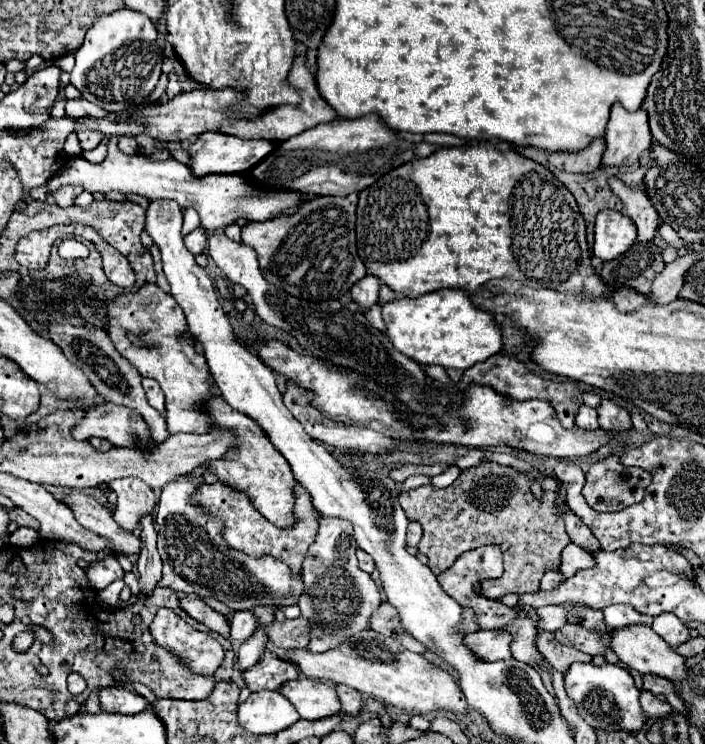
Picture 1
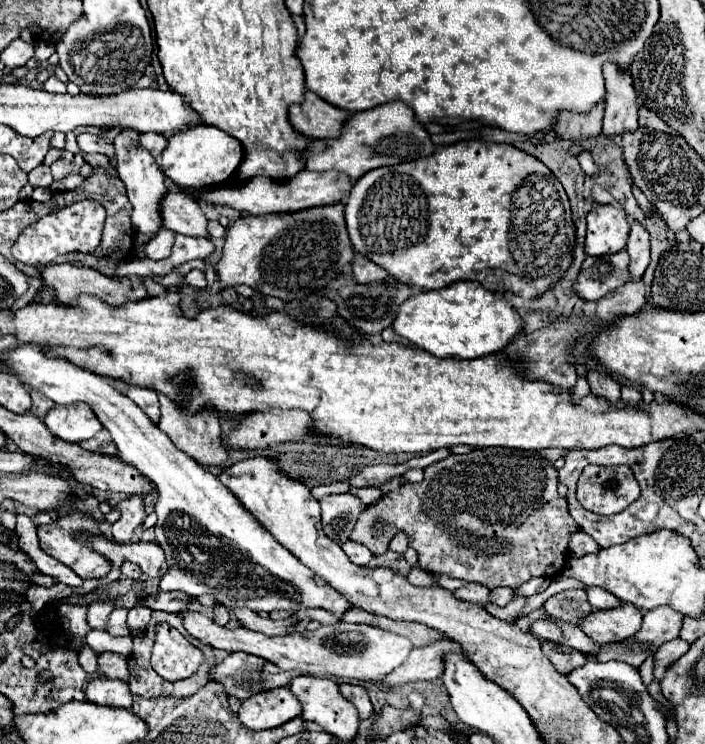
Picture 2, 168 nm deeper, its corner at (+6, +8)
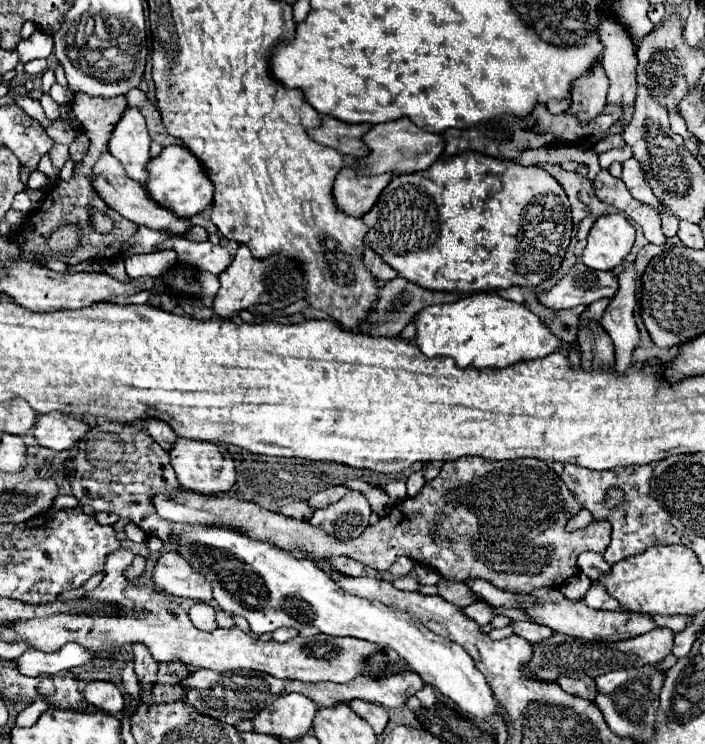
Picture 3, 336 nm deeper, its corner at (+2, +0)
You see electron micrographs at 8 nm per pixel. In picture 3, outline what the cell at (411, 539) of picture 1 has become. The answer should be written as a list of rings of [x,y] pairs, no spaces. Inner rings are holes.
[[[397,557],[397,561],[389,567],[389,573],[393,577],[405,577],[411,573],[411,569],[415,567],[415,561],[409,557]]]

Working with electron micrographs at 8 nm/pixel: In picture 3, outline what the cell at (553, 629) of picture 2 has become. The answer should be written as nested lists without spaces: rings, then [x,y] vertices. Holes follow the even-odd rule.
[[[513,621],[513,633],[521,635],[529,643],[539,643],[541,639],[549,637],[549,633],[553,633],[553,631],[549,631],[549,627],[541,627],[531,621]]]

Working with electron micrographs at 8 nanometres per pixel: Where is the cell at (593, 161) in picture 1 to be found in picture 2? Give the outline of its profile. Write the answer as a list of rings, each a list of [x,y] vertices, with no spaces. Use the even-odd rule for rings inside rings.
[[[599,103],[589,115],[569,115],[561,113],[561,119],[555,125],[555,137],[561,141],[585,141],[595,139],[601,133],[601,121],[603,121],[603,103]]]

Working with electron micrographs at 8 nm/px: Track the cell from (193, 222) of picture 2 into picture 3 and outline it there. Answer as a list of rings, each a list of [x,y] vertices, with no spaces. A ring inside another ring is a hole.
[[[105,151],[97,163],[93,165],[93,171],[91,171],[91,185],[93,189],[97,191],[97,195],[105,201],[105,205],[113,211],[117,211],[119,215],[123,215],[125,219],[131,219],[133,223],[137,225],[145,225],[145,227],[153,227],[155,231],[157,229],[169,229],[173,231],[175,235],[179,235],[181,231],[189,229],[191,223],[187,219],[181,219],[177,215],[173,215],[171,211],[163,211],[163,207],[157,207],[157,203],[151,203],[151,199],[147,197],[147,191],[143,189],[141,183],[137,183],[135,179],[127,177],[123,165],[109,153]]]

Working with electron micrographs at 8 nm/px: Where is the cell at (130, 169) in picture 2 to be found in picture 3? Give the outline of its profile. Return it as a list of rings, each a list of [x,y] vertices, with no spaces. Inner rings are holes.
[[[127,105],[109,139],[109,153],[113,153],[125,167],[131,179],[145,183],[145,163],[149,163],[149,133],[145,119],[137,107]]]

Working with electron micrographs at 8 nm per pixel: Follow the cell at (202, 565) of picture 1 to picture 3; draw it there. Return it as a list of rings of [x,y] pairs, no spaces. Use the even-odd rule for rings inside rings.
[[[201,525],[187,527],[185,535],[179,537],[179,555],[189,559],[193,569],[203,571],[219,607],[225,613],[245,617],[255,635],[273,633],[279,627],[301,629],[315,625],[325,635],[359,637],[381,647],[391,647],[425,683],[451,697],[465,717],[495,715],[505,721],[485,677],[477,671],[471,655],[463,647],[441,639],[421,621],[405,615],[405,611],[393,611],[393,607],[343,591],[313,561],[289,555],[265,541],[249,539],[239,531]]]

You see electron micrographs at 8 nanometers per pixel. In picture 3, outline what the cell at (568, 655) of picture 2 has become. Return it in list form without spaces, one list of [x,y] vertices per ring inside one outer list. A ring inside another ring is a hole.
[[[585,677],[585,679],[561,679],[559,683],[567,693],[571,695],[577,695],[581,699],[589,699],[589,701],[595,701],[597,697],[597,687],[595,687],[595,681]]]

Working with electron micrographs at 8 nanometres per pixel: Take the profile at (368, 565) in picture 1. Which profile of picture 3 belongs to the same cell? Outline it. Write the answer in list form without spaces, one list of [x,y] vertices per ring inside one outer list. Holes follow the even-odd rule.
[[[333,557],[333,559],[329,559],[329,565],[339,575],[347,575],[347,577],[359,577],[365,569],[365,565],[353,561],[353,559],[345,559],[345,557]]]

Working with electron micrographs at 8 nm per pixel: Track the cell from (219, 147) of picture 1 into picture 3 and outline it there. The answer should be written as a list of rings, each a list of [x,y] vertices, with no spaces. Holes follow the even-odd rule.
[[[179,145],[165,147],[159,153],[159,157],[155,157],[147,163],[145,169],[149,173],[149,179],[145,183],[147,195],[155,203],[159,203],[161,207],[173,211],[175,215],[179,215],[183,219],[189,219],[189,217],[201,213],[213,201],[213,183],[209,183],[209,179],[205,177],[201,163]]]

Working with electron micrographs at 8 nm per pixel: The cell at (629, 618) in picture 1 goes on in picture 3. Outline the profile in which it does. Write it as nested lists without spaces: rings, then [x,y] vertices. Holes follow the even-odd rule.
[[[593,583],[593,587],[583,597],[583,603],[593,609],[605,609],[605,611],[617,611],[621,605],[607,593],[607,589],[601,583]]]

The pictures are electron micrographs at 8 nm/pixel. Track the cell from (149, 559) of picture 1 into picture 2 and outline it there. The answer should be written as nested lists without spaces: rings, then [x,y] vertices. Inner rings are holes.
[[[145,593],[143,595],[137,595],[135,599],[135,605],[129,609],[129,617],[127,617],[127,625],[129,625],[129,631],[131,635],[139,635],[145,631],[147,623],[149,623],[149,617],[151,617],[151,609],[145,605]]]

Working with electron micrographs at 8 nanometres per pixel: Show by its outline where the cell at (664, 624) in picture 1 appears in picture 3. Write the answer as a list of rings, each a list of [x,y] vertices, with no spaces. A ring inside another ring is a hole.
[[[655,629],[649,631],[645,635],[627,639],[627,641],[617,641],[617,643],[609,643],[609,641],[583,641],[577,637],[569,637],[569,635],[561,635],[561,633],[553,633],[549,639],[539,641],[533,645],[533,657],[525,663],[525,671],[527,675],[539,681],[547,681],[547,683],[557,683],[557,679],[561,675],[565,677],[573,677],[573,679],[581,679],[581,677],[599,677],[603,673],[615,671],[615,669],[625,669],[625,667],[639,667],[639,665],[647,665],[647,663],[659,663],[663,661],[673,647],[673,631],[671,629]]]

